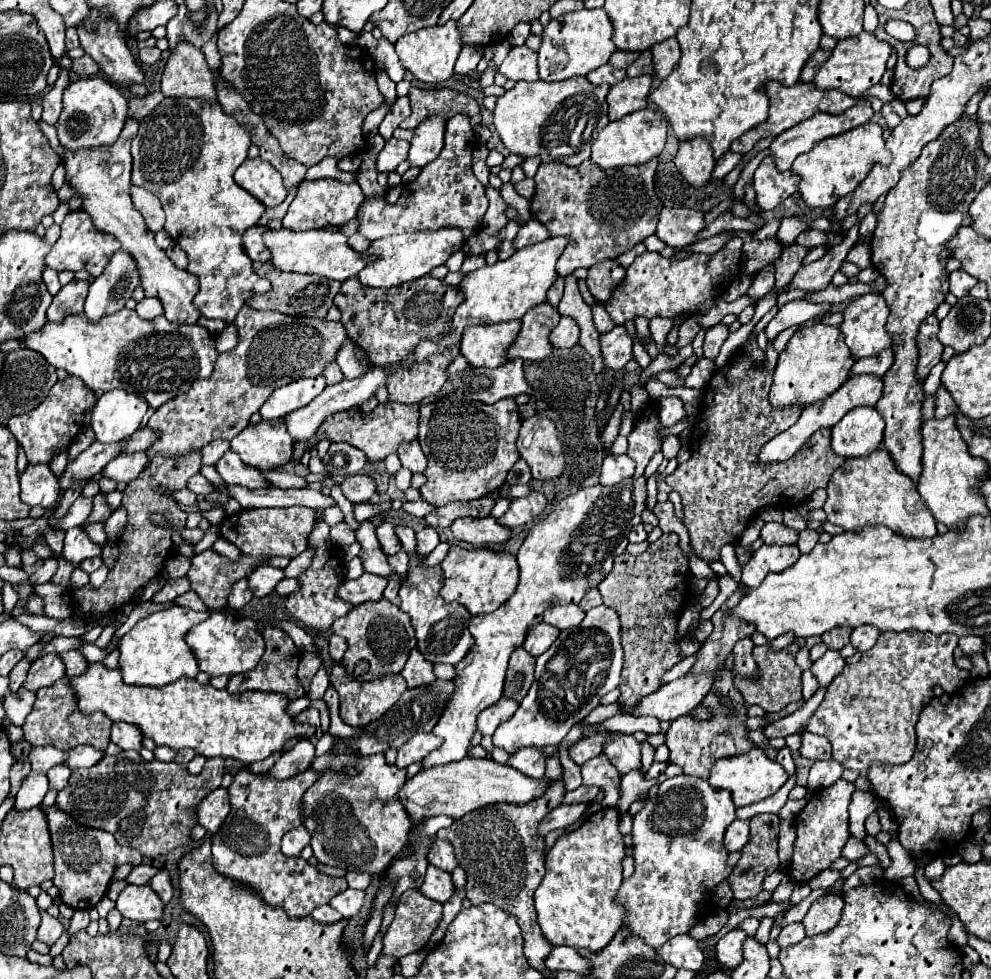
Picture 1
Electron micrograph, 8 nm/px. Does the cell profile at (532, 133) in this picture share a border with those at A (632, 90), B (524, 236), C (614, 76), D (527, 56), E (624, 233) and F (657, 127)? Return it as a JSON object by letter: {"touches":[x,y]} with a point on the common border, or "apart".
{"A":{"touches":[607,103]},"B":"apart","C":{"touches":[595,83]},"D":{"touches":[527,81]},"E":{"touches":[565,163]},"F":{"touches":[596,138]}}

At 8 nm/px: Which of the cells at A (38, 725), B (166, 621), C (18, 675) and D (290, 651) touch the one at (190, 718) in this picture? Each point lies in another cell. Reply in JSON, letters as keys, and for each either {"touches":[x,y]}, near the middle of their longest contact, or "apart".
{"A":{"touches":[80,708]},"B":{"touches":[151,686]},"C":"apart","D":{"touches":[258,690]}}

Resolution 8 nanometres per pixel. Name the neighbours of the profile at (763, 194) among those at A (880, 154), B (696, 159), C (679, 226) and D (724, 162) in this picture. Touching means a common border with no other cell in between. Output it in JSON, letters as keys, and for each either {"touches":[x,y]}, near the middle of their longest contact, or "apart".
{"A":{"touches":[797,176]},"B":"apart","C":"apart","D":"apart"}

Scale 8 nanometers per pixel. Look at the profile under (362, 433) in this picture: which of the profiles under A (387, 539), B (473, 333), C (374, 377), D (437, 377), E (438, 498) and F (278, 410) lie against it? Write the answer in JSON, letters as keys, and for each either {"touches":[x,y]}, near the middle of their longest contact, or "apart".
{"A":"apart","B":"apart","C":{"touches":[320,426]},"D":{"touches":[403,403]},"E":{"touches":[418,422]},"F":"apart"}

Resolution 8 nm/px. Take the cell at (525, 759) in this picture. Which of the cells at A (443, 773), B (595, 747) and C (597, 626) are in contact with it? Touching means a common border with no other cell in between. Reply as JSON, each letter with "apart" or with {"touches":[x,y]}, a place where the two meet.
{"A":{"touches":[523,773]},"B":"apart","C":{"touches":[525,747]}}

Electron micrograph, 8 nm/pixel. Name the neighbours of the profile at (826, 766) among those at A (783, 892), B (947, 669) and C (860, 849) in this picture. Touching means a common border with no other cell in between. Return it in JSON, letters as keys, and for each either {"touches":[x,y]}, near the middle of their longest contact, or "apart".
{"A":"apart","B":{"touches":[839,762]},"C":"apart"}

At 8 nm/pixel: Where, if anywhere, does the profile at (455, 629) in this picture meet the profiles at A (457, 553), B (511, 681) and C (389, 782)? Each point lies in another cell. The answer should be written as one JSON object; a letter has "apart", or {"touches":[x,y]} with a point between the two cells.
{"A":{"touches":[450,601]},"B":"apart","C":"apart"}

